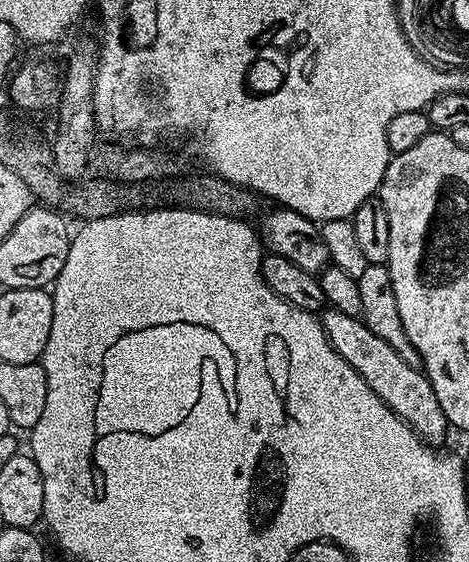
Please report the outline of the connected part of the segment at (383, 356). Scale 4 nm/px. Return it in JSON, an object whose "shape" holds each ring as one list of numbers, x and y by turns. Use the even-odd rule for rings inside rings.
{"shape":[[330,307,321,314,320,320,326,338,330,340,340,359,344,359,344,363,348,363,348,367,352,367,352,371,356,371,356,375,360,375,360,379,364,379,364,383,368,383,368,387,372,387,372,391,380,395,380,399,395,415,406,421,408,427,412,427,417,437,428,445,441,446,441,441,448,434,448,422,440,402,436,400,436,391,432,391,432,383,425,373,416,367,408,367,408,363,404,363,404,359,396,355,396,350,389,343,384,343,380,335,368,331,361,316,346,315,343,311]]}

